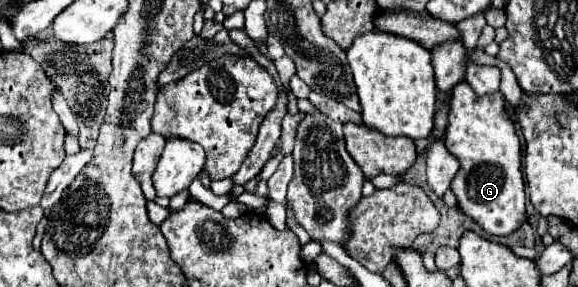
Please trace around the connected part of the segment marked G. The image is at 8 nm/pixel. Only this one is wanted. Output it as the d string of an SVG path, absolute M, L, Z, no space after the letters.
M460 82L450 92L450 112L448 112L448 126L444 134L446 148L458 158L460 170L456 178L452 180L452 192L456 194L460 202L460 210L468 214L474 222L478 222L488 234L496 236L508 236L512 234L524 220L526 220L526 184L522 174L522 148L520 140L516 136L514 122L510 120L504 96L500 92L488 94L488 96L476 96L476 92L468 86L468 82Z

